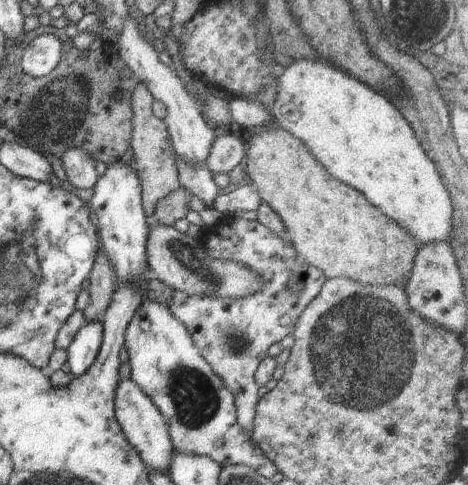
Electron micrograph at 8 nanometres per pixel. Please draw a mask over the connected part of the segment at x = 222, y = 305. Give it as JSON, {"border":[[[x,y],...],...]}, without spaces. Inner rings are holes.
{"border":[[[235,217],[229,224],[215,224],[206,231],[202,243],[212,259],[241,263],[263,280],[256,293],[243,298],[213,295],[185,297],[185,294],[174,290],[168,306],[175,318],[185,325],[199,354],[233,394],[237,420],[252,440],[253,419],[259,400],[257,390],[260,387],[254,377],[255,371],[261,359],[268,356],[269,346],[292,334],[299,316],[319,294],[327,278],[322,270],[304,261],[290,240],[285,242],[259,220]],[[289,280],[303,282],[300,294],[294,295],[287,290]]]}

